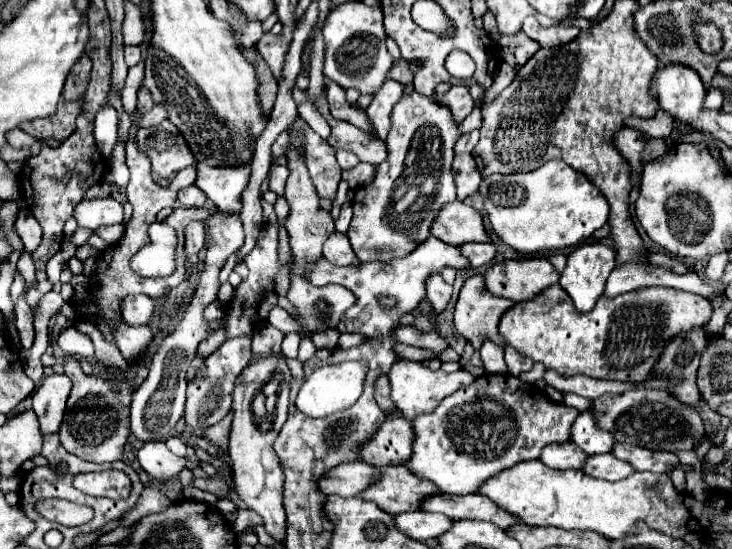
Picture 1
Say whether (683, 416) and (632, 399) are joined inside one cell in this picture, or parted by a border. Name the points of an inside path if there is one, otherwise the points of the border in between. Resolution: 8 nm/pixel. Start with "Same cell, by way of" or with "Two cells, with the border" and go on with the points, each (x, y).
Same cell, by way of (656, 415)

